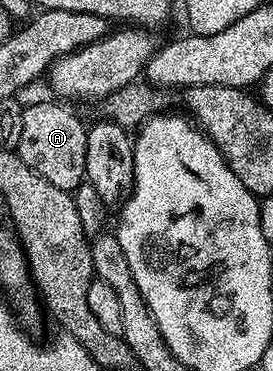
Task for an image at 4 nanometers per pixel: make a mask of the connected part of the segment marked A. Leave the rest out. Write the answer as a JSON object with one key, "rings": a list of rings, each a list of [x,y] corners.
{"rings":[[[55,102],[24,105],[21,116],[21,140],[17,153],[21,156],[21,160],[25,160],[25,164],[29,164],[29,168],[33,168],[33,172],[37,172],[37,176],[45,176],[49,184],[73,192],[87,177],[85,172],[87,126],[67,107],[70,105]]]}

